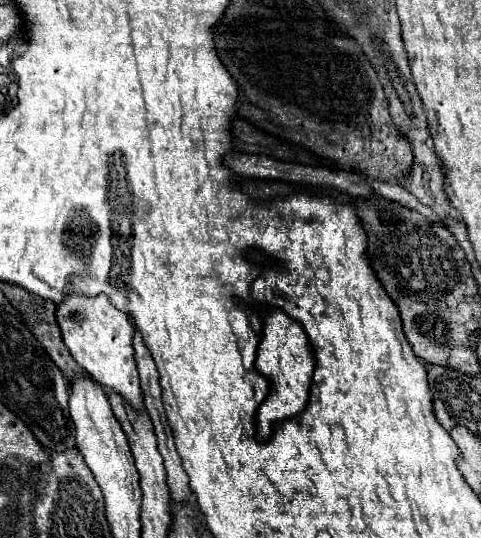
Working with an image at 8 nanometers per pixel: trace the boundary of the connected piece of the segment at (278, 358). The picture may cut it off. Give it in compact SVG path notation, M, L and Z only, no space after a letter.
M261 307L263 317L263 339L257 353L257 369L271 381L271 393L265 403L259 407L257 421L259 421L259 439L271 435L271 425L279 419L287 419L303 411L309 399L309 385L311 385L311 371L315 367L315 359L311 355L311 345L307 343L305 331L287 315L277 309Z

